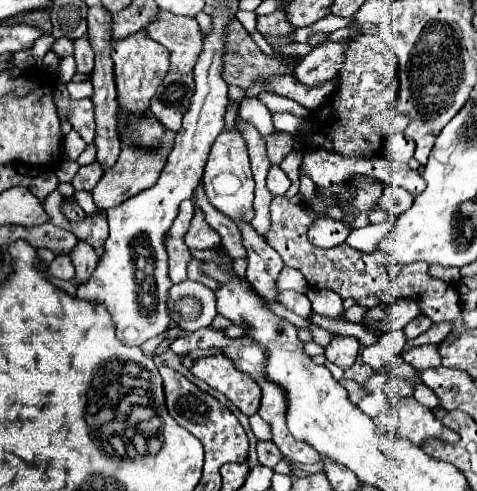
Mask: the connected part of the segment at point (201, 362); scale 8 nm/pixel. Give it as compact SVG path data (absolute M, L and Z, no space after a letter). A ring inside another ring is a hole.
M224 354L196 358L190 372L214 390L222 392L240 412L252 416L258 412L260 388L248 376L238 372Z

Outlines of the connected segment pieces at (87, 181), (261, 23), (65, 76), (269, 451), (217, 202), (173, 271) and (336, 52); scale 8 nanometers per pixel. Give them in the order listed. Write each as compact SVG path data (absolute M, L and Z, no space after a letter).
M94 162L94 164L88 164L88 166L82 166L78 170L78 174L74 176L72 180L72 186L74 190L84 190L84 192L92 192L94 186L98 184L98 180L102 178L102 170L100 170L100 164Z
M276 10L270 16L258 16L258 26L256 30L260 34L292 34L296 28L288 22L288 16L284 10Z
M68 56L60 62L58 70L56 70L56 76L58 76L58 82L70 82L72 76L76 74L76 64L74 64L74 56Z
M258 440L258 444L256 444L256 452L258 452L258 460L260 460L260 464L264 464L264 466L272 466L272 468L274 468L274 466L282 460L282 454L280 454L280 450L276 448L274 442Z
M234 126L232 130L224 128L210 152L208 164L204 168L204 190L208 200L226 216L232 220L252 220L254 210L252 210L252 200L254 200L254 180L252 180L252 170L250 170L250 160L248 160L248 146L242 130Z
M184 200L180 204L180 212L176 222L172 224L172 230L168 230L168 238L164 240L166 252L168 252L168 264L170 264L170 278L174 284L184 282L188 274L188 262L192 260L192 254L184 242L184 236L190 228L190 220L194 216L194 202Z
M346 40L342 42L324 42L316 46L308 56L300 60L300 64L294 68L292 76L308 86L316 88L336 76L336 72L342 68L344 62L344 50L346 50Z

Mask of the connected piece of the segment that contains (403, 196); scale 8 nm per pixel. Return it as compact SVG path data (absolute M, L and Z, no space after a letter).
M384 186L384 194L380 198L380 208L392 216L392 218L398 218L402 216L406 210L410 210L414 202L414 196L408 194L404 188L398 188L398 186Z

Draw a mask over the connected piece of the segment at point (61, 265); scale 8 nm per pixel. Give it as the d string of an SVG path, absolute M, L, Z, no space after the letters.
M66 254L56 256L50 264L50 274L54 274L54 278L60 278L60 280L74 280L76 272L74 272L74 264L72 264L70 256L66 256Z

